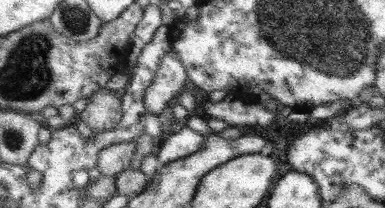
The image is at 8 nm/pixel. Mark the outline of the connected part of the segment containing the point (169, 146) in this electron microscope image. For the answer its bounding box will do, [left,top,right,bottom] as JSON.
[155,126,203,164]

